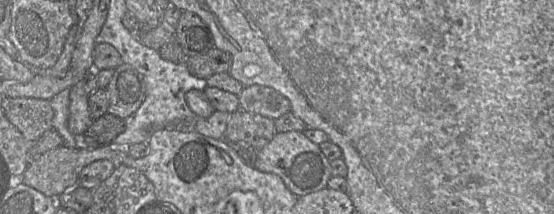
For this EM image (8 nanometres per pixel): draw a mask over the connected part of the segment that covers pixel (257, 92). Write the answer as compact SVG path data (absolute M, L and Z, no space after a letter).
M246 86L238 98L240 109L271 119L277 119L291 111L290 101L275 89L267 86Z

